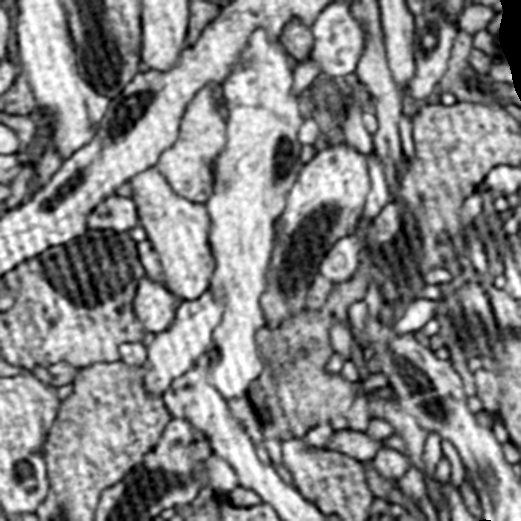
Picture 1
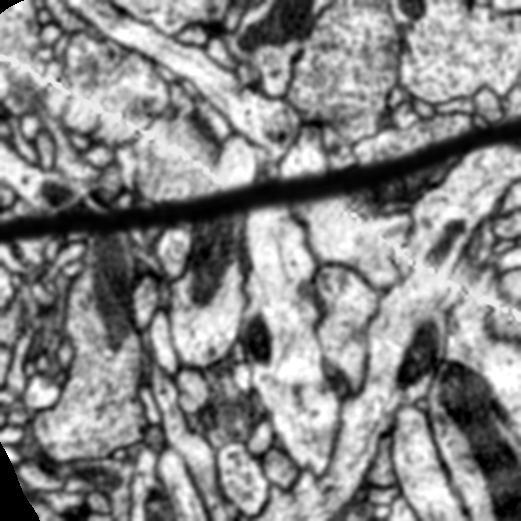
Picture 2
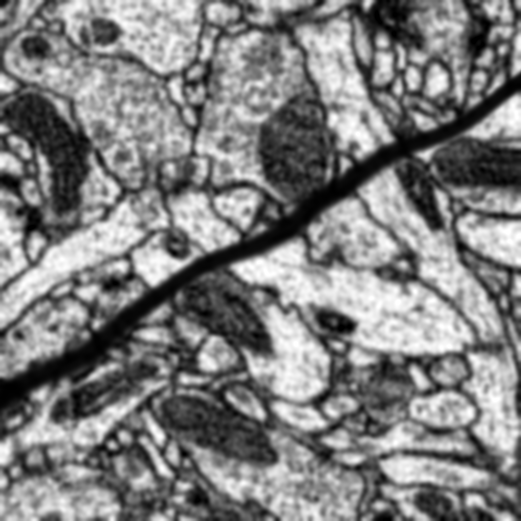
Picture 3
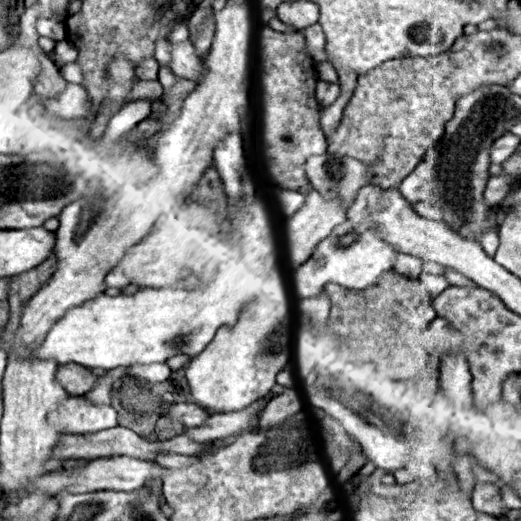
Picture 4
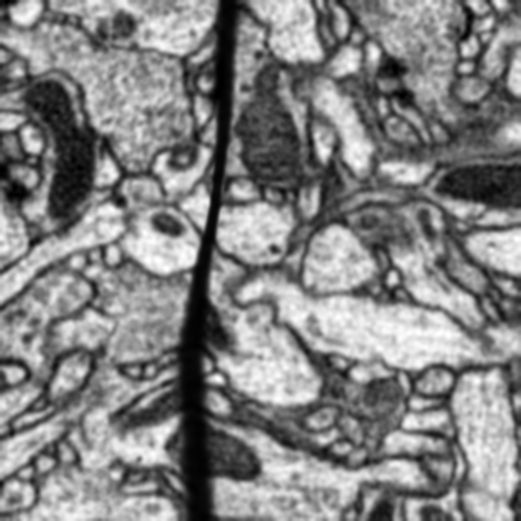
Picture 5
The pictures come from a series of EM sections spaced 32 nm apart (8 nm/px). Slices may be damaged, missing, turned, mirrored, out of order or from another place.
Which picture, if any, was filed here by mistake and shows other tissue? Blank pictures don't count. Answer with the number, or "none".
none

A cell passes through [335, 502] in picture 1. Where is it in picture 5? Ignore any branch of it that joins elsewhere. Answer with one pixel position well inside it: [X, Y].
[17, 335]

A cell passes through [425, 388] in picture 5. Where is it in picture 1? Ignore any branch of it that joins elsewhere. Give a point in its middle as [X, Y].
[297, 38]

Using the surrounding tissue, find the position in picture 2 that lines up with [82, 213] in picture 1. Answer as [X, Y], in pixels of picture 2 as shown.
[418, 225]

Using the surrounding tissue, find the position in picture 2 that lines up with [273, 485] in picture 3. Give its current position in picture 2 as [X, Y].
[93, 360]

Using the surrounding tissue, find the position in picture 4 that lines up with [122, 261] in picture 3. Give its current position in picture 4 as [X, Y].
[399, 255]

